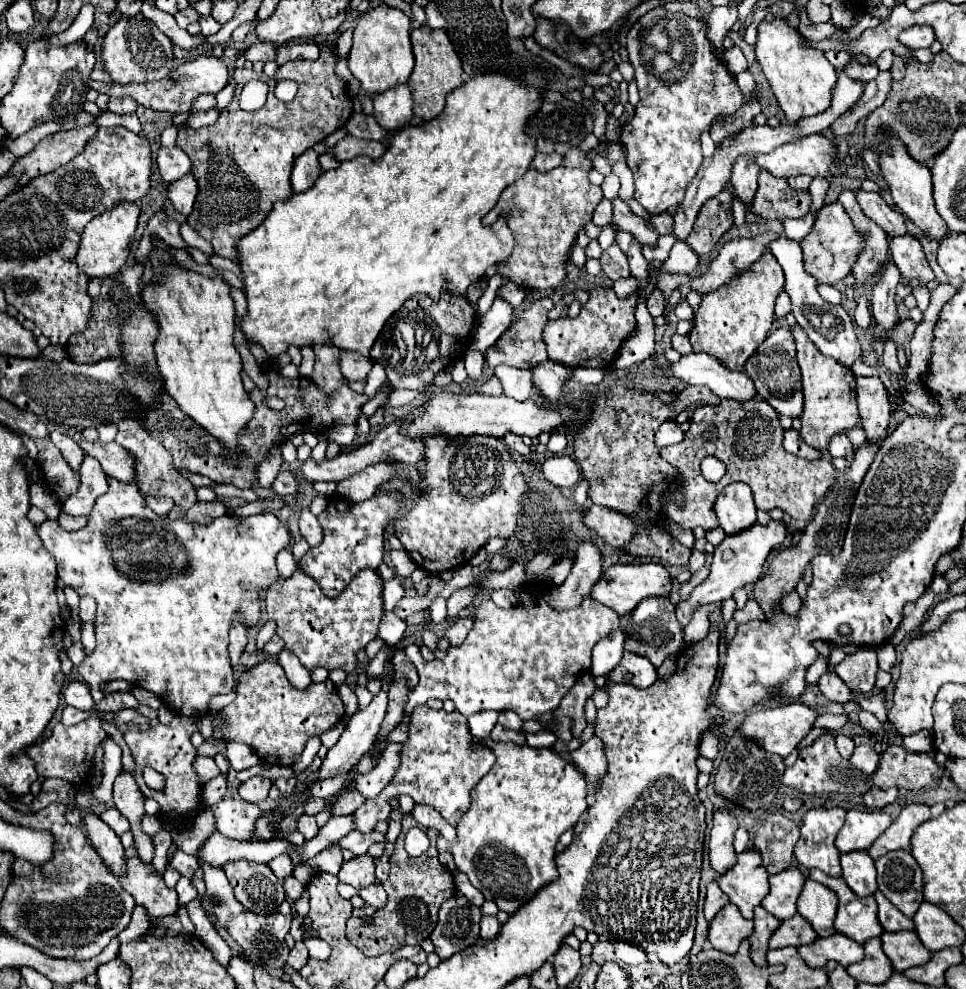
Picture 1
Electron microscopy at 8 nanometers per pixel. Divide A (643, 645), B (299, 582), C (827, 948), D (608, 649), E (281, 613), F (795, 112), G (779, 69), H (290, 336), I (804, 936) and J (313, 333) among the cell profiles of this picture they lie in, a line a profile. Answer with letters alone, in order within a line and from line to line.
A
B E
C
D
F G
H J
I

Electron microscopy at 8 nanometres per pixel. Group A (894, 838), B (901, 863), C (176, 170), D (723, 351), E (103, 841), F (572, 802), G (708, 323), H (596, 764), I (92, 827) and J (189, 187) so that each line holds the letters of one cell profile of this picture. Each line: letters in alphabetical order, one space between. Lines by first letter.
A
B
C
D G
E I
F
H
J

